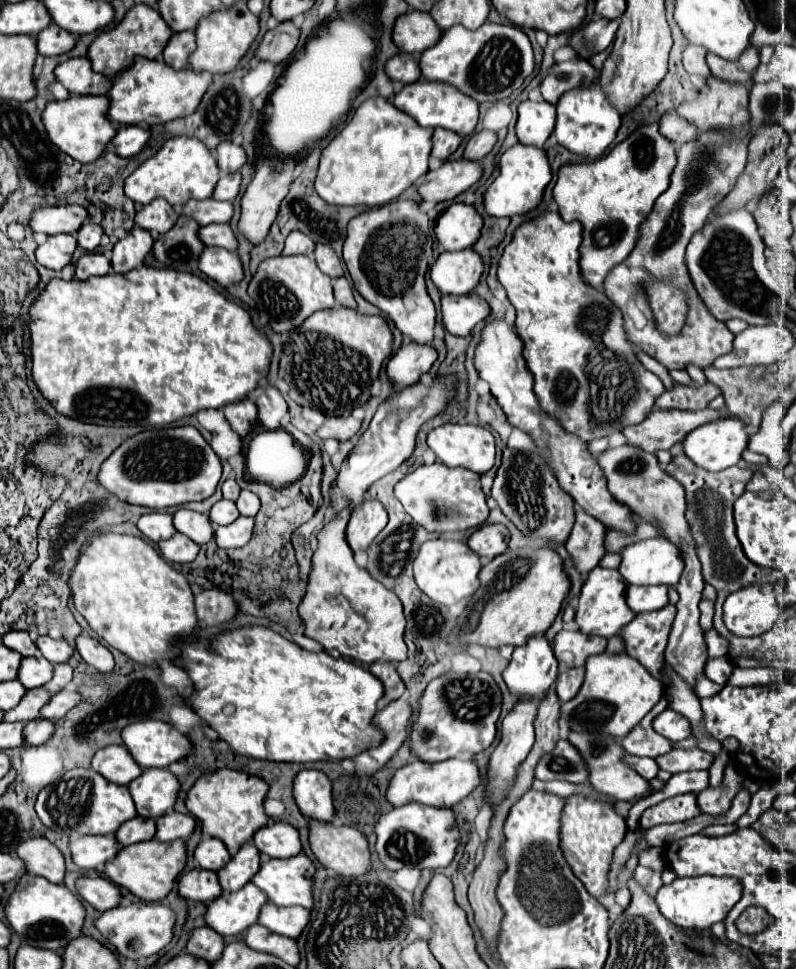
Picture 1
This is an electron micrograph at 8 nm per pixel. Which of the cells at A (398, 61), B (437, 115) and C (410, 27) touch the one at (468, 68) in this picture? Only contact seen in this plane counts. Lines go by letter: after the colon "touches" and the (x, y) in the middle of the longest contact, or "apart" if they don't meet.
A: touches (420, 67)
B: touches (454, 87)
C: touches (434, 44)

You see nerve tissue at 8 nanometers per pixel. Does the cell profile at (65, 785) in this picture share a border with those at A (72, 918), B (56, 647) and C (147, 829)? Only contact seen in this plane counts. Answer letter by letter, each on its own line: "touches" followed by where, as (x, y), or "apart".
A: apart
B: apart
C: touches (123, 823)

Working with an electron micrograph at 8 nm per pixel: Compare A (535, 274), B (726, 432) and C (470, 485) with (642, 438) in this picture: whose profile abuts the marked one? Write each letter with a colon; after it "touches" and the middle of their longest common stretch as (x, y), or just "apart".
A: touches (640, 422)
B: touches (705, 423)
C: apart

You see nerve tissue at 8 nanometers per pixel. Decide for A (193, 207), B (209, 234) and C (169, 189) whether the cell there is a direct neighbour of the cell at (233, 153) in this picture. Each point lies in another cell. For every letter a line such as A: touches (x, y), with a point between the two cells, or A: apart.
A: apart
B: apart
C: touches (216, 162)

